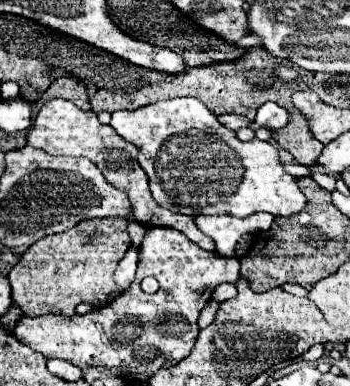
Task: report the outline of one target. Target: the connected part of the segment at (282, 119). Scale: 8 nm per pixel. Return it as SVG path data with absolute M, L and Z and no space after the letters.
M266 101L260 109L258 109L258 115L254 119L254 127L260 129L260 127L270 127L270 129L280 129L288 123L290 119L290 113L286 109L282 109L280 105L272 103L272 101Z

